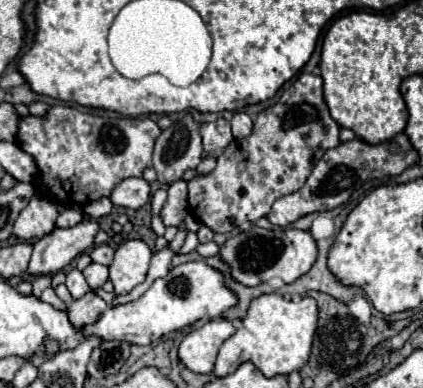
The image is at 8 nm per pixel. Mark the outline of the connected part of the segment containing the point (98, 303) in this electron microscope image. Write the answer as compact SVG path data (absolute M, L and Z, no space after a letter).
M89 291L69 305L69 317L71 321L75 321L75 325L87 325L95 321L95 317L103 313L103 309L107 309L107 303L95 291Z

